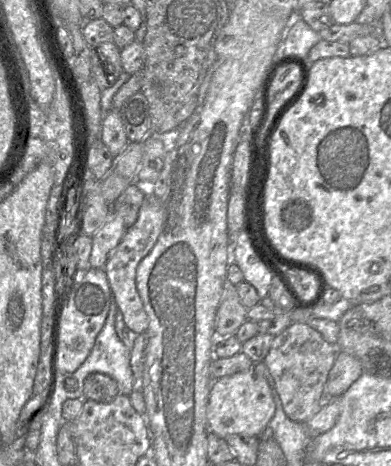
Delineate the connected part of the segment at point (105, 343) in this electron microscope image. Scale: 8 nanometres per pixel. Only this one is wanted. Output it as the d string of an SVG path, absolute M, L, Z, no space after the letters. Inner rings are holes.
M112 296L112 303L109 309L108 316L103 328L98 333L95 339L94 346L91 349L89 355L84 360L84 362L73 372L72 375L71 373L58 373L57 380L66 380L68 378L73 378L76 380L78 386L83 386L84 380L89 374L99 372L110 376L116 381L120 394L129 395L131 391L137 387L137 382L130 366L130 349L128 349L122 343L115 331L115 313L117 312L117 309L118 307L113 301Z

